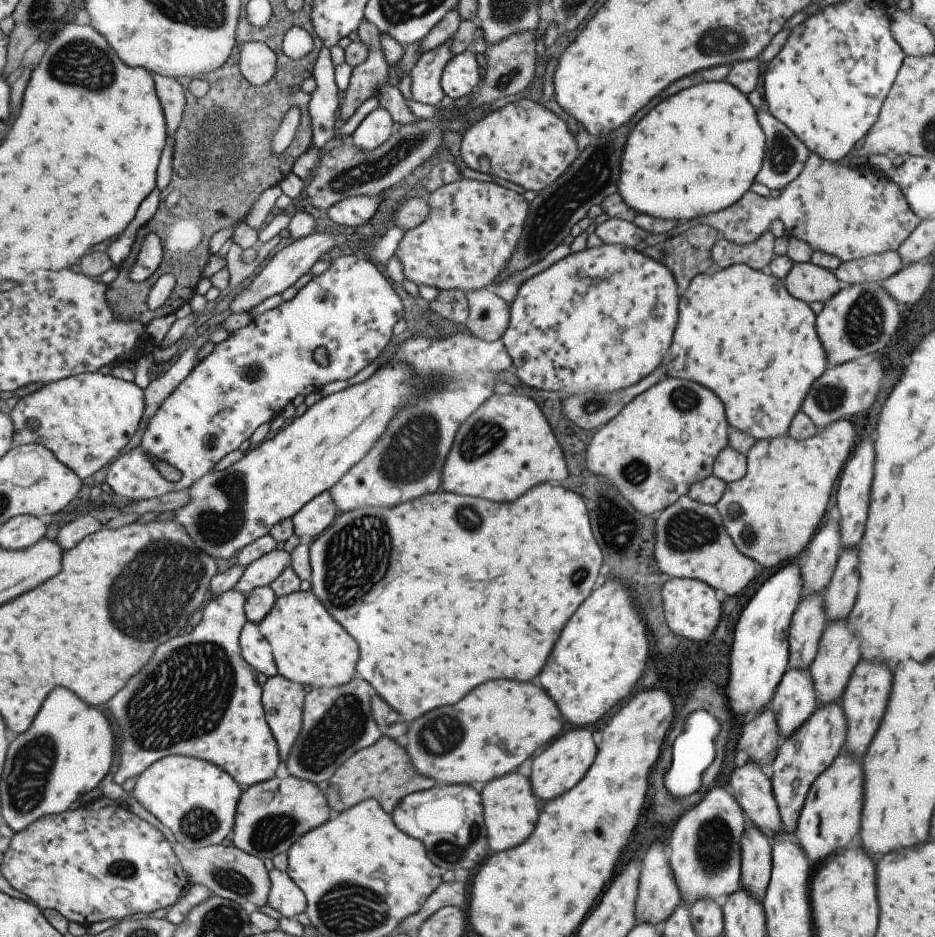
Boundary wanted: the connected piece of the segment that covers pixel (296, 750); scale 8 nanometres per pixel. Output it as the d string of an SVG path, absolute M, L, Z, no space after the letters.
M353 677L341 687L318 688L305 693L300 734L284 760L287 774L319 784L355 751L373 744L382 734L370 711L371 690L363 679Z

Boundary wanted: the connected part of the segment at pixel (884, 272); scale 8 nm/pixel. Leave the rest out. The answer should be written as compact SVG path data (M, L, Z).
M896 250L869 255L865 258L841 262L833 270L835 278L842 286L873 281L880 283L898 270L901 270L902 260Z

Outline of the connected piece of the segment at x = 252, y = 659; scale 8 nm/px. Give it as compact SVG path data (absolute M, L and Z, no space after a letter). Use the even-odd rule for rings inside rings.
M246 623L241 627L238 638L241 658L254 668L254 671L261 672L267 677L278 674L272 657L272 650L269 643L259 632L258 625Z

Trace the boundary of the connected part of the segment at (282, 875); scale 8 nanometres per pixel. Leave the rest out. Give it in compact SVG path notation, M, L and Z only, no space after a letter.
M274 868L268 872L268 877L270 887L267 905L287 918L295 918L299 913L303 913L306 907L306 898L287 876L287 873Z

